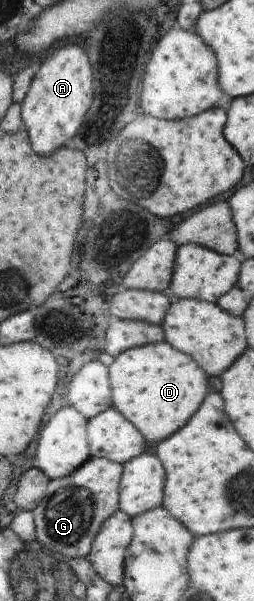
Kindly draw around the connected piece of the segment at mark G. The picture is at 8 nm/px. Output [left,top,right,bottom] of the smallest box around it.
[32,457,123,557]

